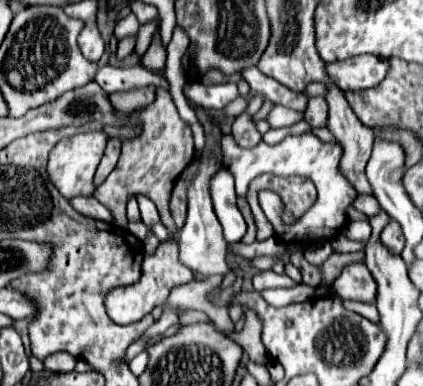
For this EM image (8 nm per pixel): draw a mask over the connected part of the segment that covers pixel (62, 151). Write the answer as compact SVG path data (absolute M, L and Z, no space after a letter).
M91 131L91 133L79 133L73 137L61 139L53 147L53 151L49 153L47 175L49 175L49 181L61 191L61 195L65 195L67 199L77 197L77 195L85 195L85 197L93 195L93 191L95 191L93 175L103 157L107 141L109 141L109 135L105 131Z

